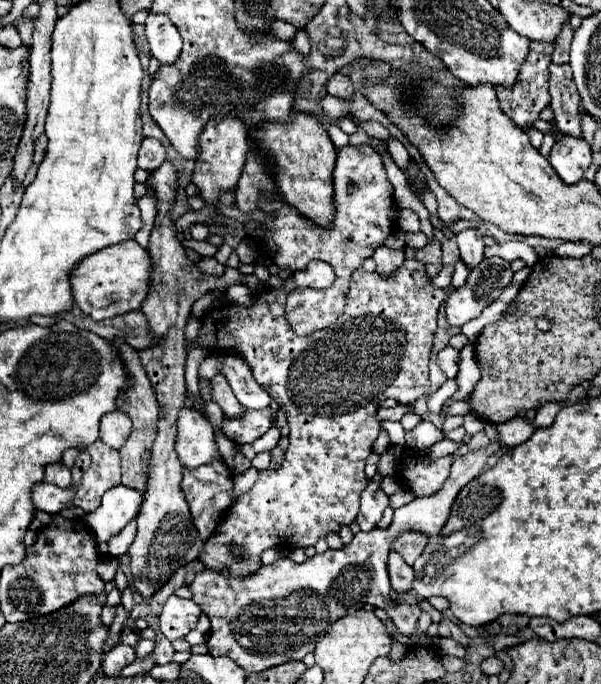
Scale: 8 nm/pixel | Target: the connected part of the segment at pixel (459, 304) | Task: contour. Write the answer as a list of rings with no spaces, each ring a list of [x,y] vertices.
[[[484,258],[480,268],[470,270],[466,286],[454,290],[446,300],[446,320],[450,326],[464,326],[500,296],[502,288],[512,282],[510,262],[502,258]]]

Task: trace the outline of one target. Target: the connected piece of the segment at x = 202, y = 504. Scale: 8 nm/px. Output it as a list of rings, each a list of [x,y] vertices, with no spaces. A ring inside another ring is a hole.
[[[214,460],[212,464],[204,464],[200,468],[194,468],[194,470],[184,470],[184,478],[182,478],[182,492],[186,496],[186,502],[190,506],[190,514],[192,514],[192,520],[194,520],[194,526],[200,534],[202,540],[208,540],[212,536],[212,532],[216,530],[218,522],[222,520],[222,514],[230,508],[230,504],[234,502],[234,494],[232,494],[232,488],[234,488],[234,474],[232,470],[220,462],[220,460]]]

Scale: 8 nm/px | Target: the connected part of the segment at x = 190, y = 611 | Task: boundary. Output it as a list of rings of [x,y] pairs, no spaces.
[[[170,596],[160,614],[160,632],[168,640],[184,638],[190,630],[196,628],[202,610],[194,600],[184,600],[178,596]]]

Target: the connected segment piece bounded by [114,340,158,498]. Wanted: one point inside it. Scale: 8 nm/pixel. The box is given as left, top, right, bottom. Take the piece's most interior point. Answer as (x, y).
(139, 402)

